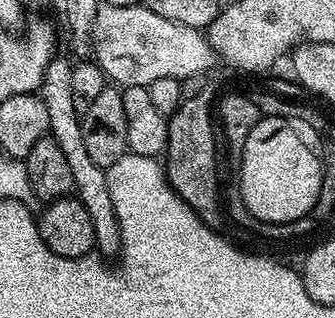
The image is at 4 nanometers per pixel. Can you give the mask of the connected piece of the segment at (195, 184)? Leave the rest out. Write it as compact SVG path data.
M207 94L184 97L183 102L167 118L165 169L175 194L185 200L206 226L218 227L225 214L219 211L219 162L215 159L217 122L213 117L213 98Z

